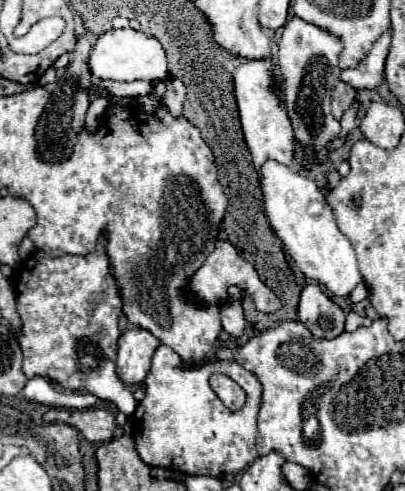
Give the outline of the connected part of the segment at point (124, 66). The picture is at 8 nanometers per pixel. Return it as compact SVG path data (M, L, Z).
M109 29L97 37L87 65L91 75L97 79L115 79L115 81L149 81L157 83L167 79L167 57L161 43L155 37L137 33L133 29Z

